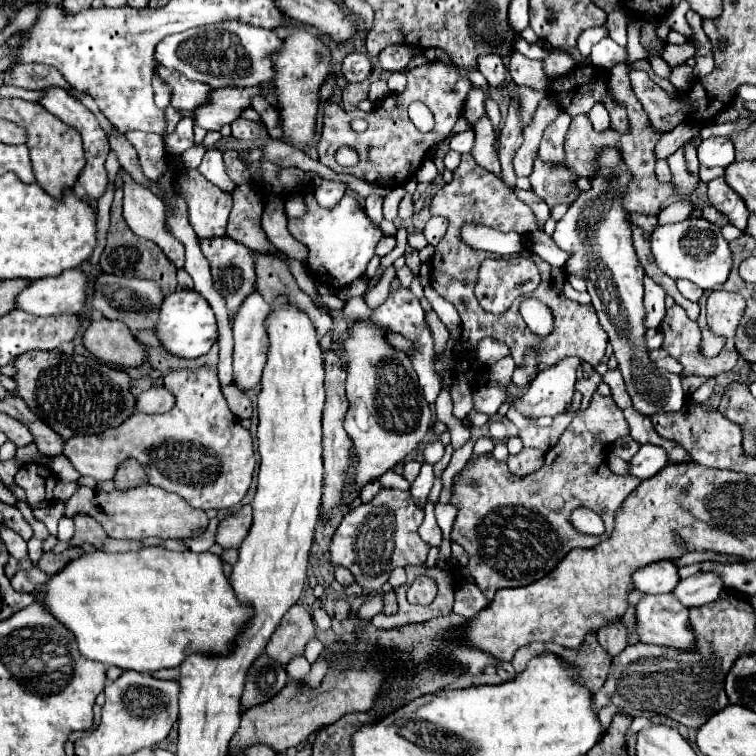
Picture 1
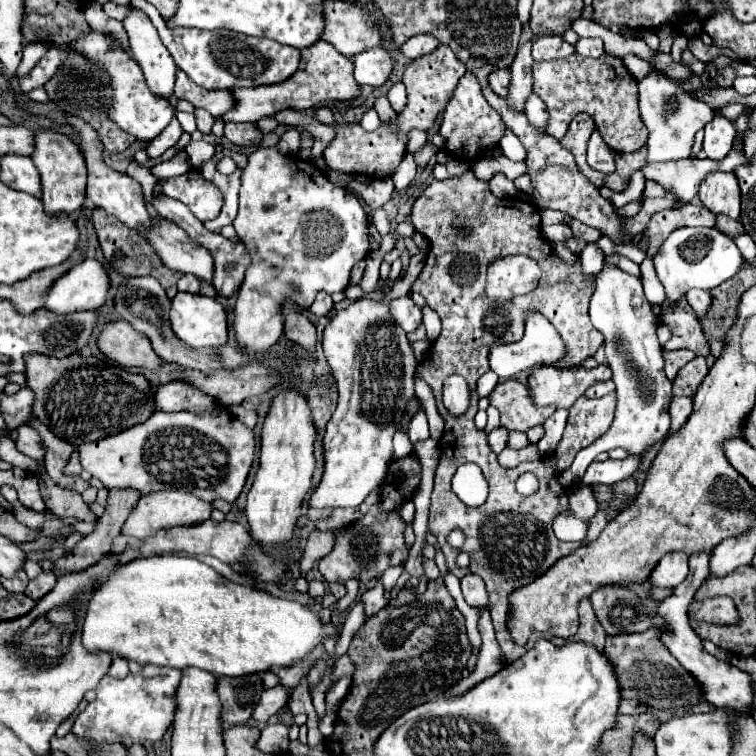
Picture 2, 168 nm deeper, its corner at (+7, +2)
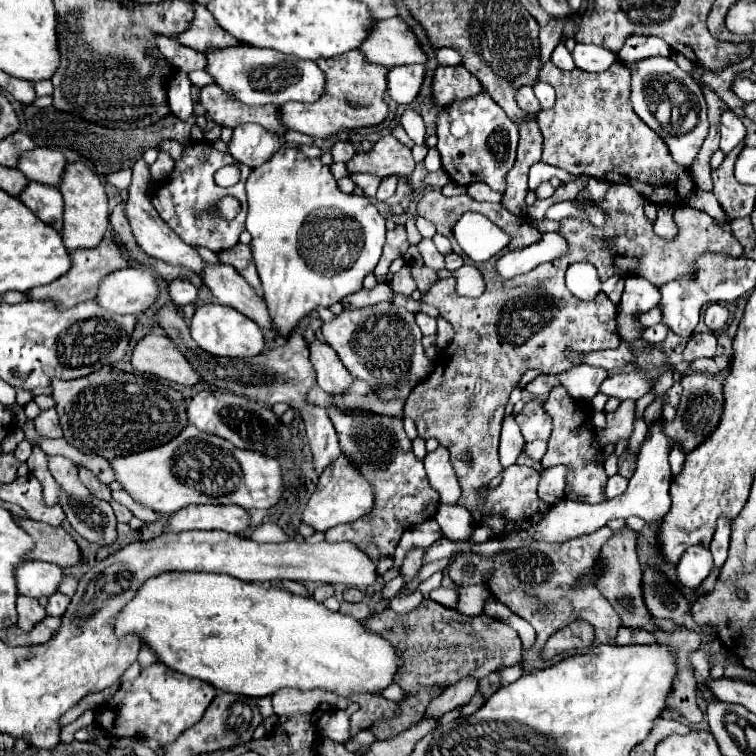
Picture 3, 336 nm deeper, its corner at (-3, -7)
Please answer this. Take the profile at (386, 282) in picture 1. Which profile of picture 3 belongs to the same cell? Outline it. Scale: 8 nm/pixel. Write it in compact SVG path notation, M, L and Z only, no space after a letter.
M430 267L412 269L412 277L416 277L416 283L418 283L418 289L420 289L422 295L438 281L438 273L434 269L430 269Z

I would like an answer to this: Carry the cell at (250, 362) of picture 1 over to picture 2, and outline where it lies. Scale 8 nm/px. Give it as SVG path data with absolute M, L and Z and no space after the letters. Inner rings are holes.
M260 148L248 156L248 164L242 168L240 210L232 226L254 258L254 264L246 270L246 278L238 290L234 306L236 342L250 356L268 352L280 340L284 324L278 308L284 298L292 298L300 308L308 308L318 290L328 294L344 292L352 266L364 260L370 252L366 212L358 196L334 186L308 160L300 160L298 156L282 156L276 148ZM290 286L296 286L298 294Z

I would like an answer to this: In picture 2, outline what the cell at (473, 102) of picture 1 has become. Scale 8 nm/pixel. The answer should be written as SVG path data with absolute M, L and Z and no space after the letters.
M466 72L456 90L454 96L450 100L450 104L446 106L446 112L442 116L442 126L440 126L440 134L446 140L446 150L456 158L456 160L464 160L470 162L474 158L482 158L484 150L488 146L496 146L500 142L500 136L504 132L504 124L502 118L498 116L498 112L486 102L486 98L482 96L480 84L476 80L474 74Z

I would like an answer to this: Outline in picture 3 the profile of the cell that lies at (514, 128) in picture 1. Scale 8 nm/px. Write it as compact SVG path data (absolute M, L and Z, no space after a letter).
M552 17L552 21L540 29L540 51L542 51L542 63L546 63L554 51L554 47L562 41L562 29L564 29L566 17Z

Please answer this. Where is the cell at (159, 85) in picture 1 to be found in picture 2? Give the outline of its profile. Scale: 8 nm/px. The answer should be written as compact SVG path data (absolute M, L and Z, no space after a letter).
M130 6L122 24L126 28L134 60L142 68L150 92L168 100L172 96L178 66L160 42L158 32L150 24L148 14L136 6Z

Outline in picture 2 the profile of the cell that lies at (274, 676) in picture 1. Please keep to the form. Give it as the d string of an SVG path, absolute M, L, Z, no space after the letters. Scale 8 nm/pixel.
M248 674L248 676L220 676L218 678L218 694L222 700L222 720L228 726L244 724L252 712L254 706L260 700L260 694L264 692L262 674Z

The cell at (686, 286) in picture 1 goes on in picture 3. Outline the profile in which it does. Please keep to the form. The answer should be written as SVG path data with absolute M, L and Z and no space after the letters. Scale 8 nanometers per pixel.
M712 303L708 309L706 309L706 325L712 329L712 331L720 331L726 321L728 321L728 309L724 305L718 305L718 303Z

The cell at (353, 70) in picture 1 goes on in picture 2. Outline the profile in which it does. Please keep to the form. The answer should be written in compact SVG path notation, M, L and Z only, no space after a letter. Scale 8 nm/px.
M370 48L350 58L354 66L354 80L370 86L382 86L392 70L392 56L384 48Z

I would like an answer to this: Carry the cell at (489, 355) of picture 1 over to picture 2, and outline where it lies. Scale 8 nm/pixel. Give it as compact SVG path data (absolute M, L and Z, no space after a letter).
M540 312L528 314L524 326L524 336L520 342L516 344L494 344L490 348L490 370L494 370L502 380L512 378L518 372L530 370L534 366L546 366L552 364L554 360L558 360L564 354L564 342L558 336L556 328L550 324L550 320L546 316L542 316Z

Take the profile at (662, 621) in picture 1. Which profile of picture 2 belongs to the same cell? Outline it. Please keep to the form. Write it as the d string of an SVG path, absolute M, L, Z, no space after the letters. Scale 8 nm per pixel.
M700 553L693 554L688 560L690 572L686 576L686 580L674 588L673 594L658 602L658 616L664 620L666 626L670 626L670 630L666 630L664 626L660 626L660 640L662 644L672 652L672 656L694 676L698 678L698 682L702 684L702 688L706 688L706 700L714 706L732 706L732 708L740 708L740 710L750 710L752 704L752 696L754 690L750 688L750 676L746 676L746 672L730 666L728 662L720 662L718 658L714 658L712 654L708 654L702 646L702 638L694 632L694 628L688 622L688 604L692 602L696 591L702 585L703 581L708 577L708 566L711 554Z

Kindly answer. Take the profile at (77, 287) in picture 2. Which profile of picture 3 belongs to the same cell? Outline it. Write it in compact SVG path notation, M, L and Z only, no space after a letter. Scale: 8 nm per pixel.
M132 265L128 269L110 273L100 283L96 301L104 305L104 309L126 315L142 315L148 311L160 293L160 285L156 275L140 265Z

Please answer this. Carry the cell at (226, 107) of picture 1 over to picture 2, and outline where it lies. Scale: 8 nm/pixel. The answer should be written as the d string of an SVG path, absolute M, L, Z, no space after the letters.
M320 40L300 52L300 64L298 70L286 78L280 84L268 84L268 86L254 86L254 88L232 88L234 96L234 108L220 116L224 122L256 122L260 118L272 116L280 110L294 108L294 110L308 110L322 106L326 102L334 100L350 100L360 94L358 84L352 76L352 64L350 58L336 52L334 46Z

